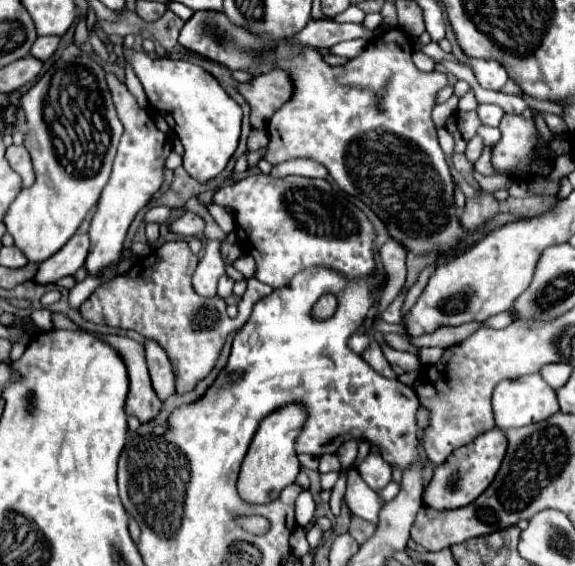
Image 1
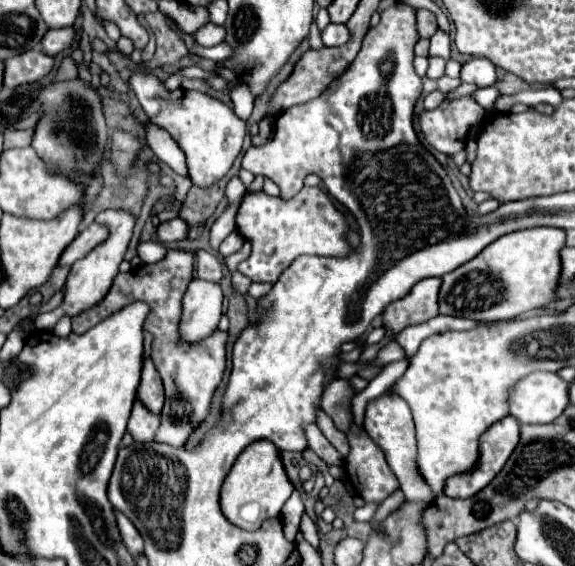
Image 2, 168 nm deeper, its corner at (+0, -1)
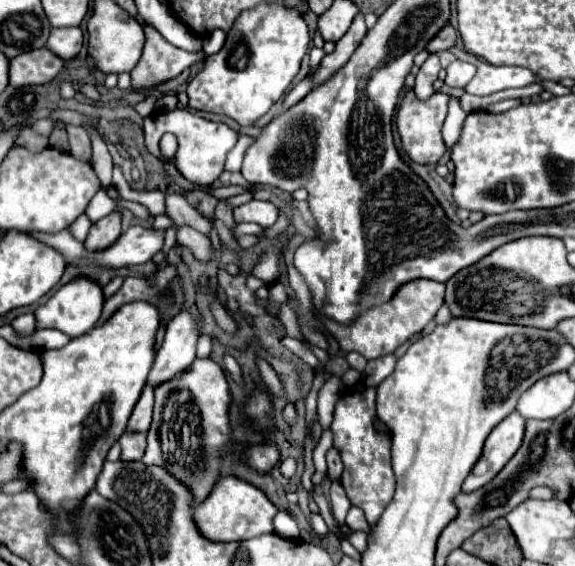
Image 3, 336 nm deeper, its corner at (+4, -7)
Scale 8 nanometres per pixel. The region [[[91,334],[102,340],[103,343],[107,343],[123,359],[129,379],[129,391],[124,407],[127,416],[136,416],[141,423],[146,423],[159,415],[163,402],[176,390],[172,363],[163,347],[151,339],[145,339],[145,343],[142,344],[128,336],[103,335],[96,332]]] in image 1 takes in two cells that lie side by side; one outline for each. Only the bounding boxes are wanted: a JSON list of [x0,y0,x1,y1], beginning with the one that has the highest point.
[[91,332,163,423],[143,339,176,402]]

